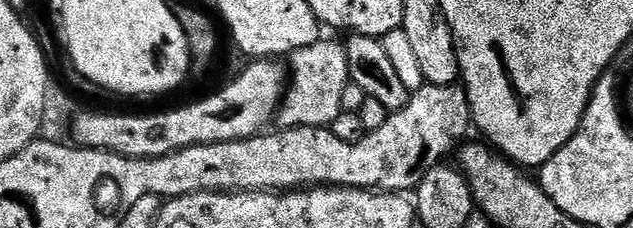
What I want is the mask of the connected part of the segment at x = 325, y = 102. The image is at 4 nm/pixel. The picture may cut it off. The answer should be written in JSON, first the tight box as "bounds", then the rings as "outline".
{"bounds":[278,37,350,128],"outline":[[[322,37],[314,45],[306,45],[290,56],[290,74],[286,79],[284,100],[280,103],[278,123],[281,128],[327,127],[345,110],[344,90],[350,87],[348,57],[344,43]]]}

